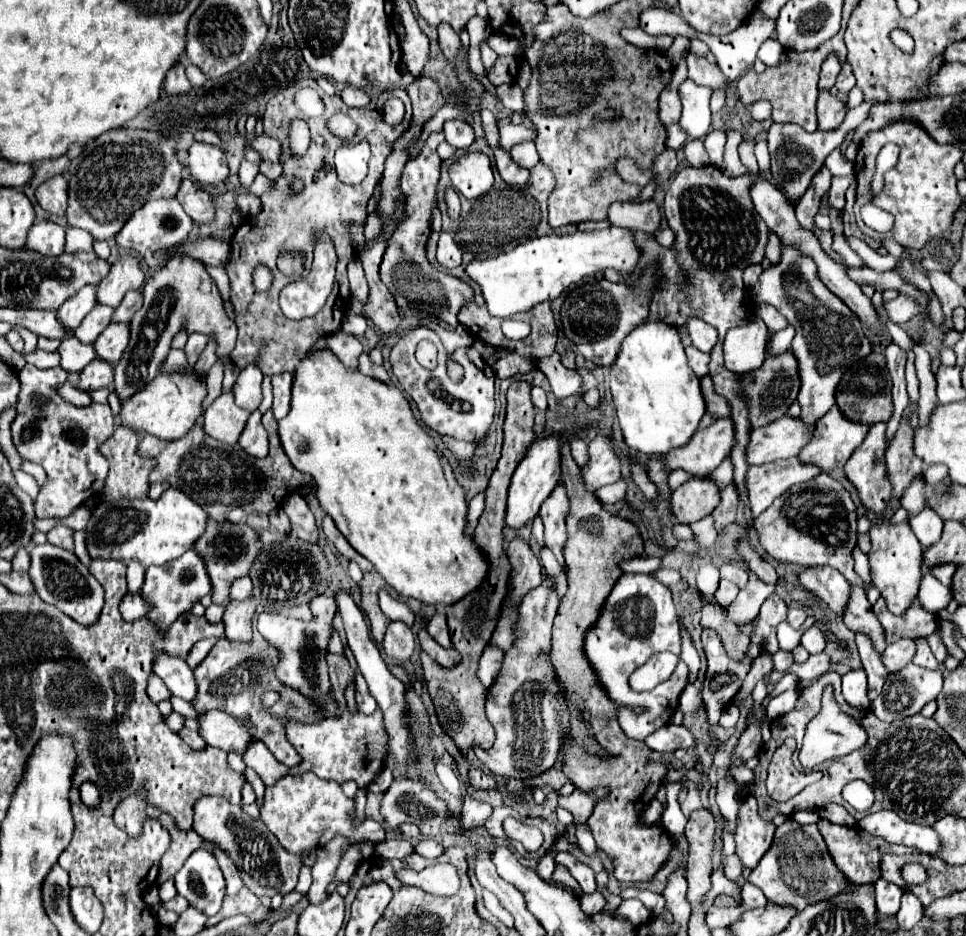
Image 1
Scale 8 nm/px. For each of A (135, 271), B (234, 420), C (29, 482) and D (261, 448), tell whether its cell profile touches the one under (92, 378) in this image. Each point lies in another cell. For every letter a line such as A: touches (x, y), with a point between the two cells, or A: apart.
A: apart
B: apart
C: apart
D: apart

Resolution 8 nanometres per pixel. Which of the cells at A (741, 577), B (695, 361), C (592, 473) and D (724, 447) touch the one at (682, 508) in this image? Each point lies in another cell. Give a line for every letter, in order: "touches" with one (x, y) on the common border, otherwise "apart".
A: apart
B: apart
C: apart
D: touches (699, 475)

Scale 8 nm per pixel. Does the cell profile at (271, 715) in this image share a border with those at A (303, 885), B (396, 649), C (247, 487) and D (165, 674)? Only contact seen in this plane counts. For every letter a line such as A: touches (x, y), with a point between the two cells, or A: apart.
A: apart
B: apart
C: apart
D: touches (196, 685)

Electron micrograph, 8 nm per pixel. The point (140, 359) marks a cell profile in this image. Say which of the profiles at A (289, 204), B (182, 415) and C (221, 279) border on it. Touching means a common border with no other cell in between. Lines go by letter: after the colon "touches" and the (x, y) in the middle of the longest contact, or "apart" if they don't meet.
A: touches (236, 338)
B: touches (141, 389)
C: touches (215, 284)

